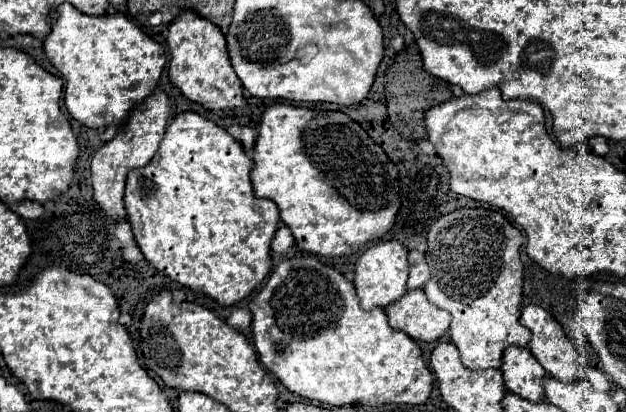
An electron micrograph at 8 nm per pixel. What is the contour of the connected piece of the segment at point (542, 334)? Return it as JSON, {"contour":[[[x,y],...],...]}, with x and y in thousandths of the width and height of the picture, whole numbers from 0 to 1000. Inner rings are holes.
{"contour":[[[839,740],[832,755],[832,789],[848,803],[848,828],[842,842],[848,847],[855,871],[867,886],[874,910],[880,910],[893,925],[919,925],[928,915],[928,891],[935,886],[935,876],[931,876],[928,857],[915,842],[915,833],[906,823],[896,789],[887,779],[887,769],[880,760],[864,750],[861,740]]]}

